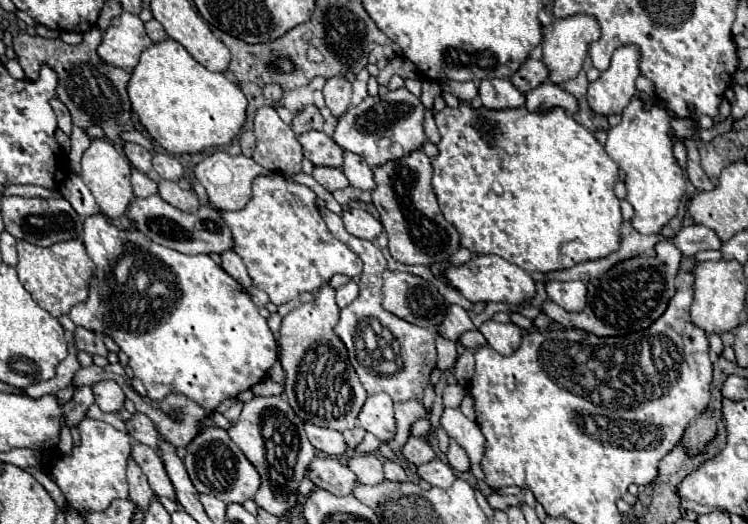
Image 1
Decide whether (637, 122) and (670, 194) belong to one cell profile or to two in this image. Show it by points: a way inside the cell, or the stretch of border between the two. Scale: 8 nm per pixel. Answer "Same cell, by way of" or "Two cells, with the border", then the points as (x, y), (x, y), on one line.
Same cell, by way of (657, 159)

